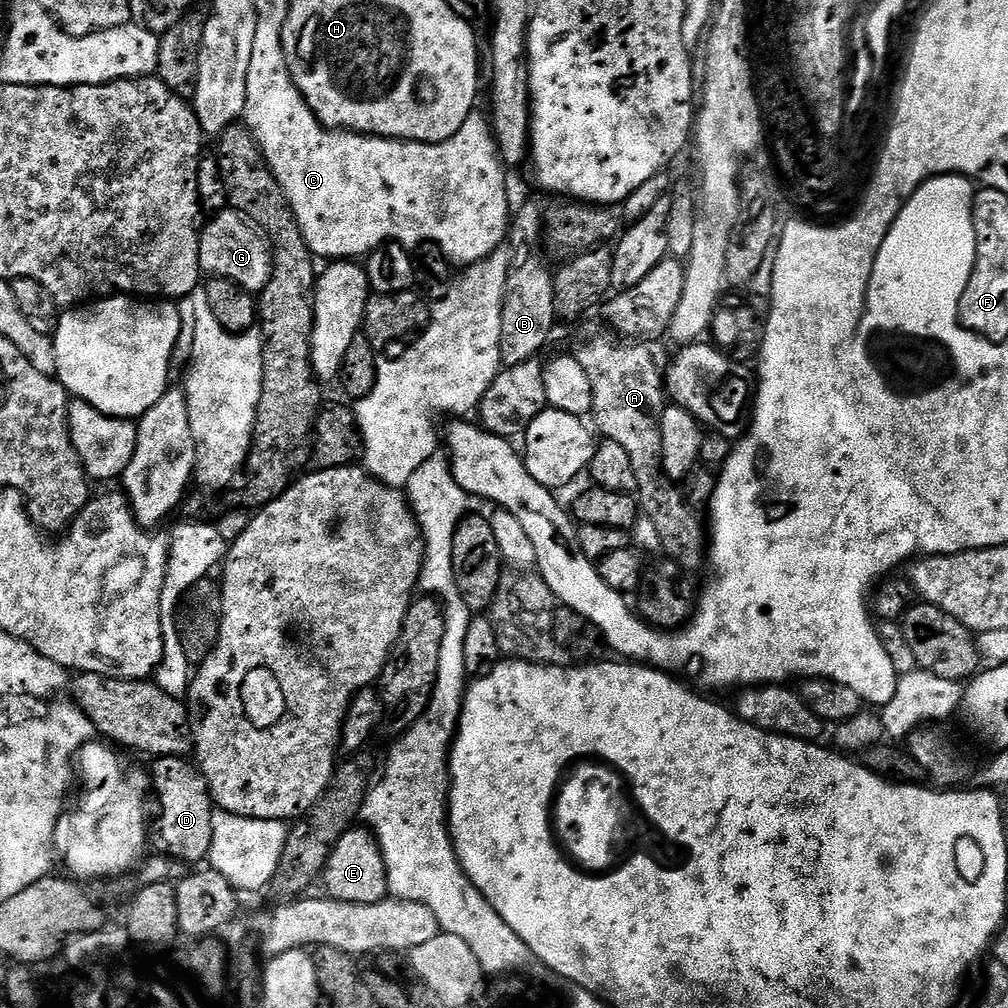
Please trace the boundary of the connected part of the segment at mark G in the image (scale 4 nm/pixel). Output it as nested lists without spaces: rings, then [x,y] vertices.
[[[225,208],[223,211],[215,213],[209,220],[211,221],[203,225],[200,233],[199,264],[201,271],[215,279],[234,281],[247,292],[253,294],[263,292],[272,277],[272,251],[267,237],[235,209]]]

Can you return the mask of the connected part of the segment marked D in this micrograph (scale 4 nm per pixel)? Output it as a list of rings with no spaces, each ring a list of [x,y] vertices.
[[[162,756],[151,761],[150,788],[156,792],[156,800],[160,803],[160,817],[155,817],[150,828],[150,844],[161,856],[173,856],[190,866],[196,866],[199,860],[207,861],[212,855],[212,839],[214,838],[214,826],[212,825],[212,813],[214,805],[212,793],[208,790],[206,778],[200,773],[195,763],[189,762],[182,756]]]

